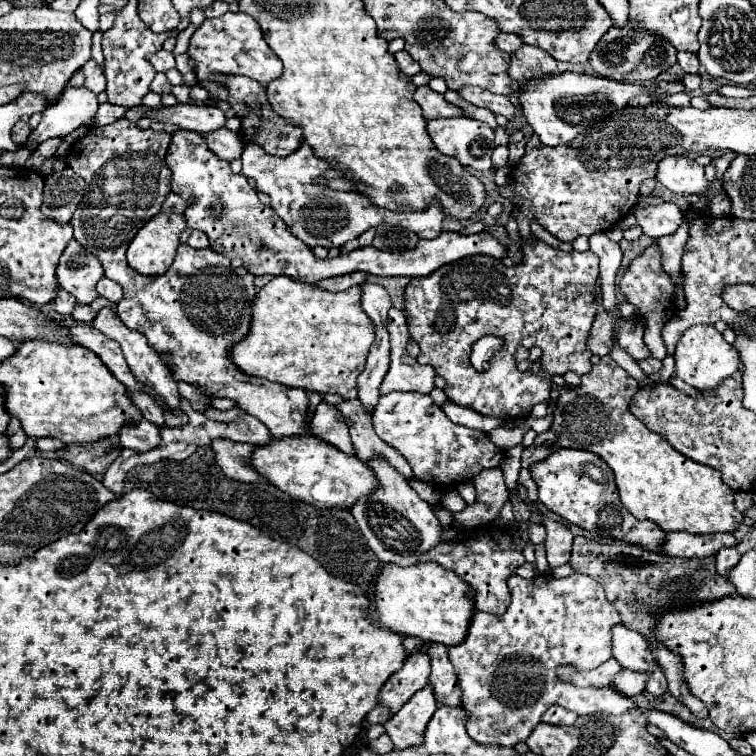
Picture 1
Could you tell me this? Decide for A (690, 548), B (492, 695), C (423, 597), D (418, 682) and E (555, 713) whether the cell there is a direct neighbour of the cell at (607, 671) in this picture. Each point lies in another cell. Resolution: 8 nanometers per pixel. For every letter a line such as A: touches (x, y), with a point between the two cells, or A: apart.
A: apart
B: touches (586, 687)
C: apart
D: apart
E: apart

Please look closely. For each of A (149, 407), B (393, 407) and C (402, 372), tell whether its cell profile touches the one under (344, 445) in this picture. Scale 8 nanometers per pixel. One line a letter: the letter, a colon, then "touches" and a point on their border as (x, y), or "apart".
A: apart
B: apart
C: apart

